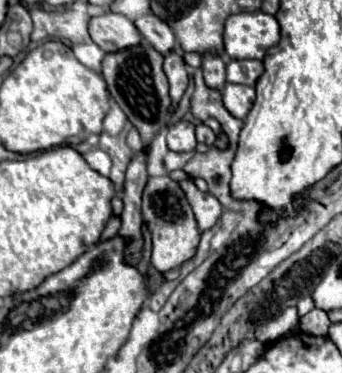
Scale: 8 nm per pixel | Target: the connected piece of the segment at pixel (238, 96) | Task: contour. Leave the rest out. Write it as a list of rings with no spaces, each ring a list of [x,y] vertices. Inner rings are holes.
[[[226,84],[222,90],[222,100],[224,100],[226,110],[240,120],[244,120],[246,114],[250,112],[254,96],[256,96],[254,88],[242,86],[242,84]]]

